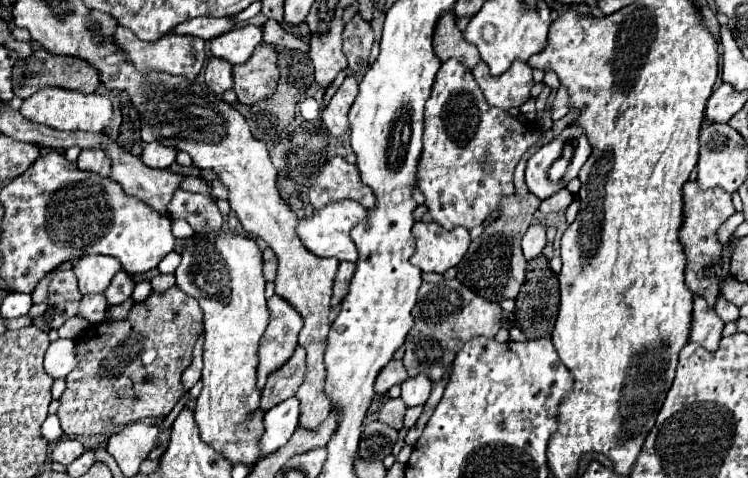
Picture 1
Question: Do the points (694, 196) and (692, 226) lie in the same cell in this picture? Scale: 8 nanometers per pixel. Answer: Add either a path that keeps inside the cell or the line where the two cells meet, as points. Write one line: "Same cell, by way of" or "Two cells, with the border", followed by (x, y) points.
Same cell, by way of (693, 211)

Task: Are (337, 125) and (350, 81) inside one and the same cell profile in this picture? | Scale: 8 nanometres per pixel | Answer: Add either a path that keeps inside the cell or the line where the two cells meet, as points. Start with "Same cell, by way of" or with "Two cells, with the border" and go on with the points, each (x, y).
Same cell, by way of (336, 103)

